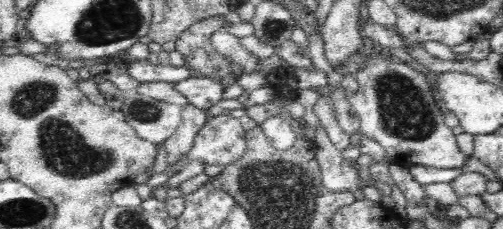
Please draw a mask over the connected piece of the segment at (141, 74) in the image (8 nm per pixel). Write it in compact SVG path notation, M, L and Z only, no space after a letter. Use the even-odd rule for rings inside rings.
M137 60L136 63L130 65L130 76L135 80L142 82L170 82L173 84L188 81L190 77L194 77L196 73L186 65L182 67L174 67L173 65L152 65L146 60Z

